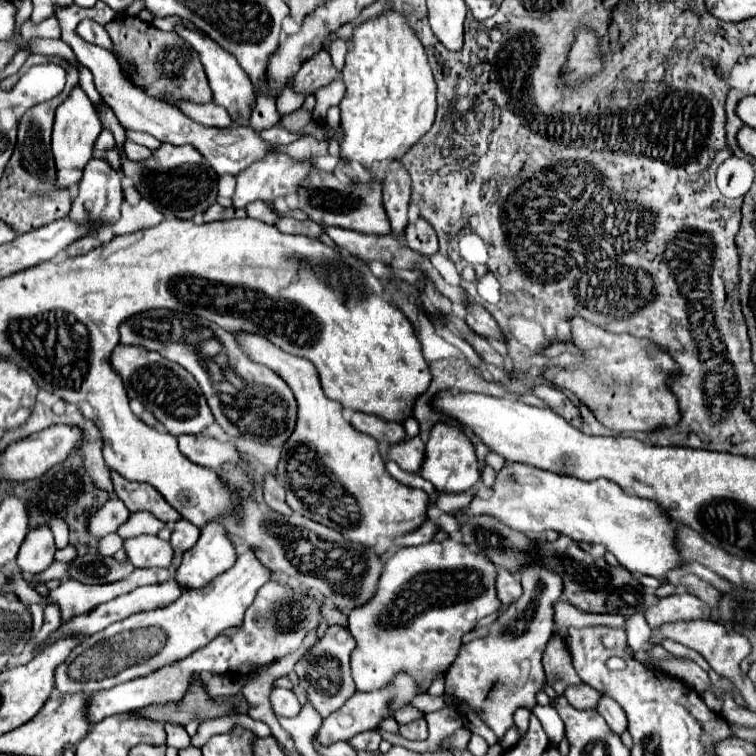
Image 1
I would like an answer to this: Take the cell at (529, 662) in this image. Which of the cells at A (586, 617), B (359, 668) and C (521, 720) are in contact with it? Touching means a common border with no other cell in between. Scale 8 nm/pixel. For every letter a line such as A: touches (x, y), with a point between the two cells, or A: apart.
A: touches (554, 614)
B: touches (454, 660)
C: touches (517, 709)

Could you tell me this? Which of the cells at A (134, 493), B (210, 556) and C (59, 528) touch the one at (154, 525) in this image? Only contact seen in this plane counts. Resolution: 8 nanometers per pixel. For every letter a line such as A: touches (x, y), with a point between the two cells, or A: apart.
A: touches (151, 514)
B: apart
C: apart

